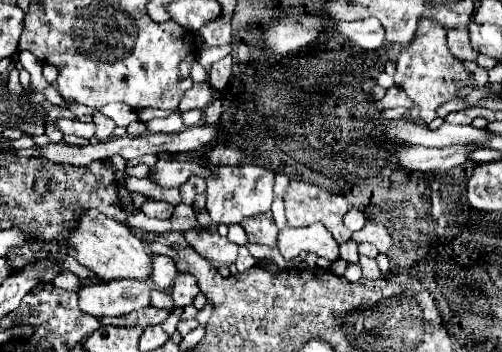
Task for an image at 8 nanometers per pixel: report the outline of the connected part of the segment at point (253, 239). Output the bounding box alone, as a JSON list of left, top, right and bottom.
[241,212,277,246]

